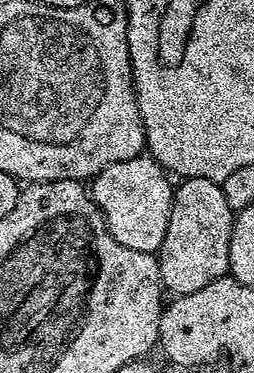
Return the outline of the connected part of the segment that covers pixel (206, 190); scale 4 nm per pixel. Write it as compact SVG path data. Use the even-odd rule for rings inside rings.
M183 178L174 186L168 232L164 232L164 244L156 255L162 285L171 295L200 292L204 284L229 275L229 240L235 215L217 182Z

